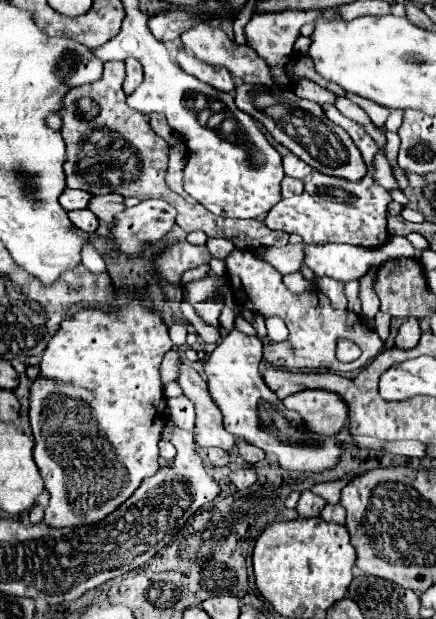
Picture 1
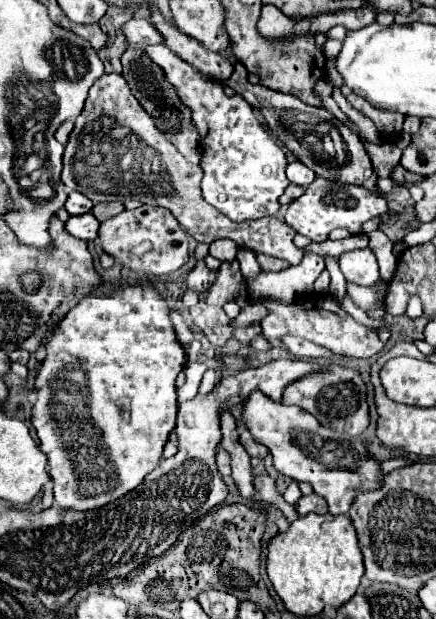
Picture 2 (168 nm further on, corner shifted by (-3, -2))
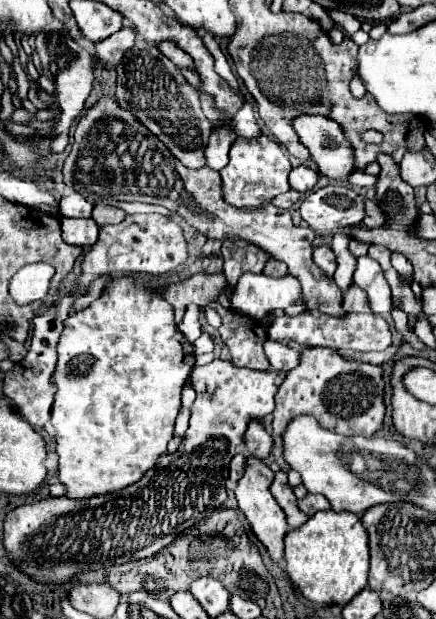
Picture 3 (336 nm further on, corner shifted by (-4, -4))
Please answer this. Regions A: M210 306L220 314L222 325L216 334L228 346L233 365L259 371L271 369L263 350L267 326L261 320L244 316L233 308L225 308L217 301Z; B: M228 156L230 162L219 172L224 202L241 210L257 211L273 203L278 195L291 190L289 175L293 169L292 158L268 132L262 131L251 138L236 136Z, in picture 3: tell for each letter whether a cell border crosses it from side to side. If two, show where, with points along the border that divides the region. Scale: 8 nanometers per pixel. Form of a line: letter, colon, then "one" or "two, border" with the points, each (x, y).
A: one
B: one

